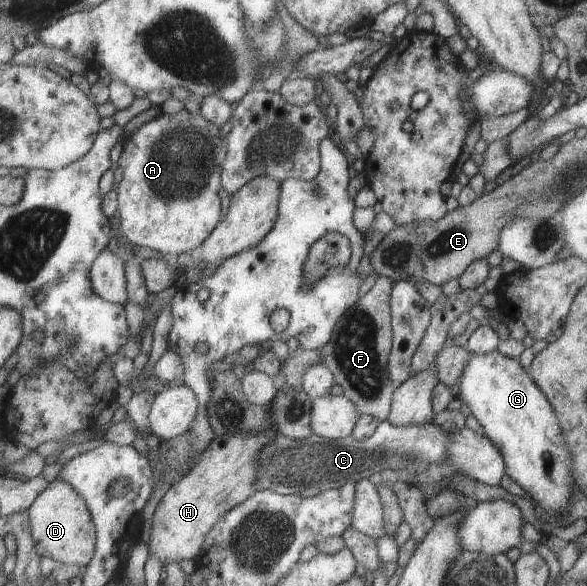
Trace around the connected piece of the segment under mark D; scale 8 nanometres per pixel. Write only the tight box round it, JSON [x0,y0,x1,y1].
[26,478,95,569]

